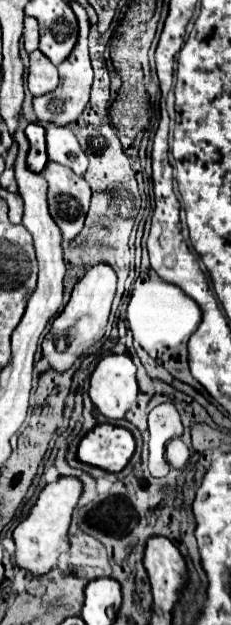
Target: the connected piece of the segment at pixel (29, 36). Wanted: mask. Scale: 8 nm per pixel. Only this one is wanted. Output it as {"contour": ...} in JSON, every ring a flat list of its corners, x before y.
{"contour":[[25,17,23,41,25,41,27,53,33,53,35,49,39,49,39,23,33,17]]}

